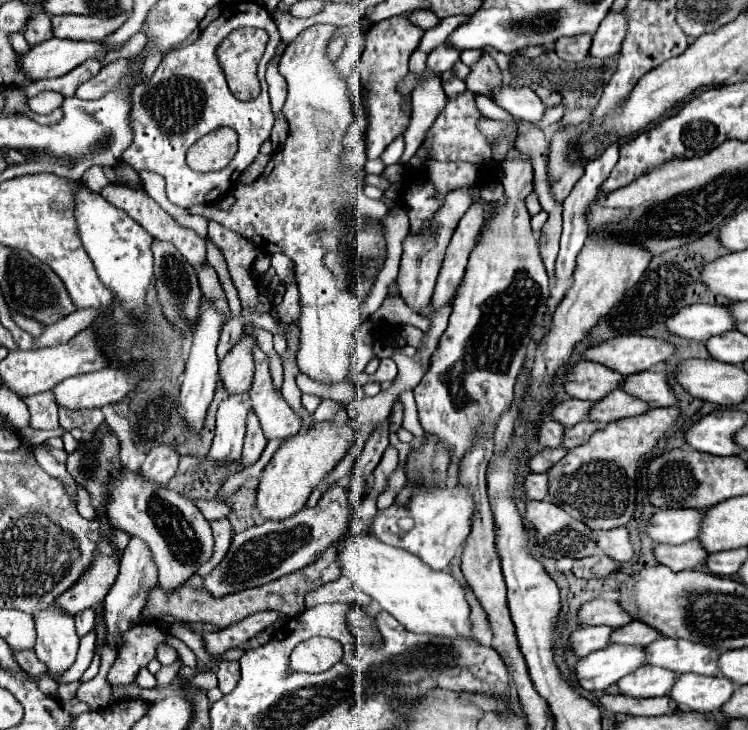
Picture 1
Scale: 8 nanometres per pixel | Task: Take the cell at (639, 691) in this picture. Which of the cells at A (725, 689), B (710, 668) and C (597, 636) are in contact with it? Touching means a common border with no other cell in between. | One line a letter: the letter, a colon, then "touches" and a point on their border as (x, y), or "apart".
A: touches (672, 685)
B: touches (664, 667)
C: apart

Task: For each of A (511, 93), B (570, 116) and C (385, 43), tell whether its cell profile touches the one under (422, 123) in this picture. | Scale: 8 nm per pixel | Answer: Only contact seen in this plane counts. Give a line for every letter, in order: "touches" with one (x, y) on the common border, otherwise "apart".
A: apart
B: apart
C: touches (408, 123)

